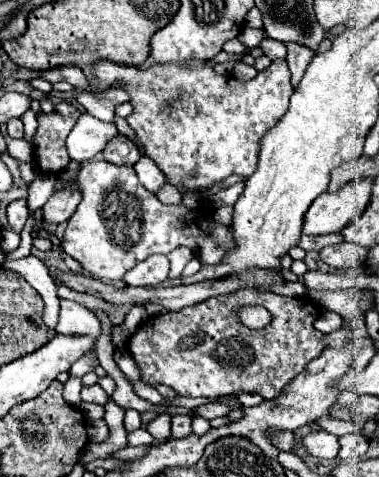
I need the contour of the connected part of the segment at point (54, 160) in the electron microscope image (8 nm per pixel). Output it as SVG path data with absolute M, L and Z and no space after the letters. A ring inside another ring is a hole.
M68 102L56 104L52 114L38 116L38 132L34 136L34 160L38 170L58 174L68 166L70 156L64 142L78 116L80 112Z

